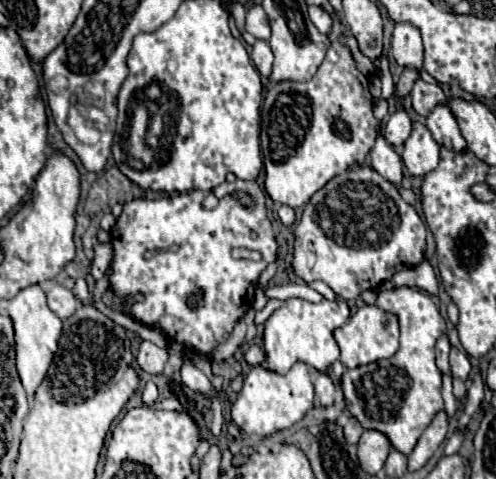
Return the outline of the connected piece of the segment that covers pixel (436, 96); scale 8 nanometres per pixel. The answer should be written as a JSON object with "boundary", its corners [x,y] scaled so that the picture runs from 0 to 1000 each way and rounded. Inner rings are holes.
{"boundary":[[[849,163],[837,167],[833,188],[829,188],[829,205],[833,205],[837,234],[845,242],[857,242],[857,246],[869,238],[869,230],[881,217],[897,217],[897,209],[901,209],[885,175],[861,175]]]}

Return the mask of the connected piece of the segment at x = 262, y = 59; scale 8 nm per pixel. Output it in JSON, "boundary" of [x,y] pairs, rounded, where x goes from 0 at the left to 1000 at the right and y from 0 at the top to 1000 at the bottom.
{"boundary":[[[518,84],[506,109],[506,125],[514,129],[518,146],[526,150],[526,159],[542,159],[546,154],[546,134],[550,134],[550,109],[542,100],[538,88]]]}

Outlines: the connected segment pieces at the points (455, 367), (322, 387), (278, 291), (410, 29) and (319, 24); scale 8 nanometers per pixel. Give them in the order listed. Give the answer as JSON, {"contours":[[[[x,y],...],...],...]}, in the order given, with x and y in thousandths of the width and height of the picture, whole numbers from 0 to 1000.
{"contours":[[[[909,722],[905,756],[909,756],[909,781],[913,781],[913,785],[925,785],[929,793],[942,793],[946,772],[950,772],[950,760],[946,760],[942,739],[933,739],[929,731],[921,731],[917,722]]],[[[643,781],[635,793],[635,823],[647,839],[647,848],[667,848],[671,827],[675,827],[675,806],[659,781]]],[[[567,593],[567,597],[538,601],[534,610],[542,622],[567,622],[567,626],[579,626],[579,622],[611,622],[623,630],[647,630],[651,626],[651,614],[623,601],[619,593]]],[[[796,50],[788,109],[804,138],[829,146],[853,146],[853,88],[837,54]]],[[[621,10],[623,40],[647,71],[663,71],[667,67],[671,42],[667,33],[651,17],[635,10]]]]}

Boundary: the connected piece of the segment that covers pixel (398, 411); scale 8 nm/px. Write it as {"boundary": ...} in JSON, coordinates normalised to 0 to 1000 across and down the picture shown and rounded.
{"boundary":[[[808,597],[772,605],[760,614],[756,635],[800,660],[808,689],[804,731],[780,752],[760,752],[704,772],[712,823],[708,814],[700,818],[696,852],[736,898],[772,902],[788,931],[821,952],[837,935],[849,902],[869,885],[873,868],[893,856],[889,777],[877,764],[877,718],[881,706],[897,697],[897,668],[877,630],[841,601]]]}

